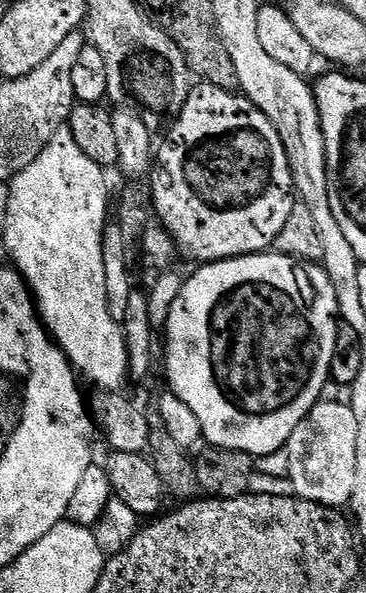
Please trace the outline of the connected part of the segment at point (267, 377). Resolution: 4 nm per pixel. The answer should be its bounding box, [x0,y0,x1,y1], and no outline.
[166,250,338,458]

